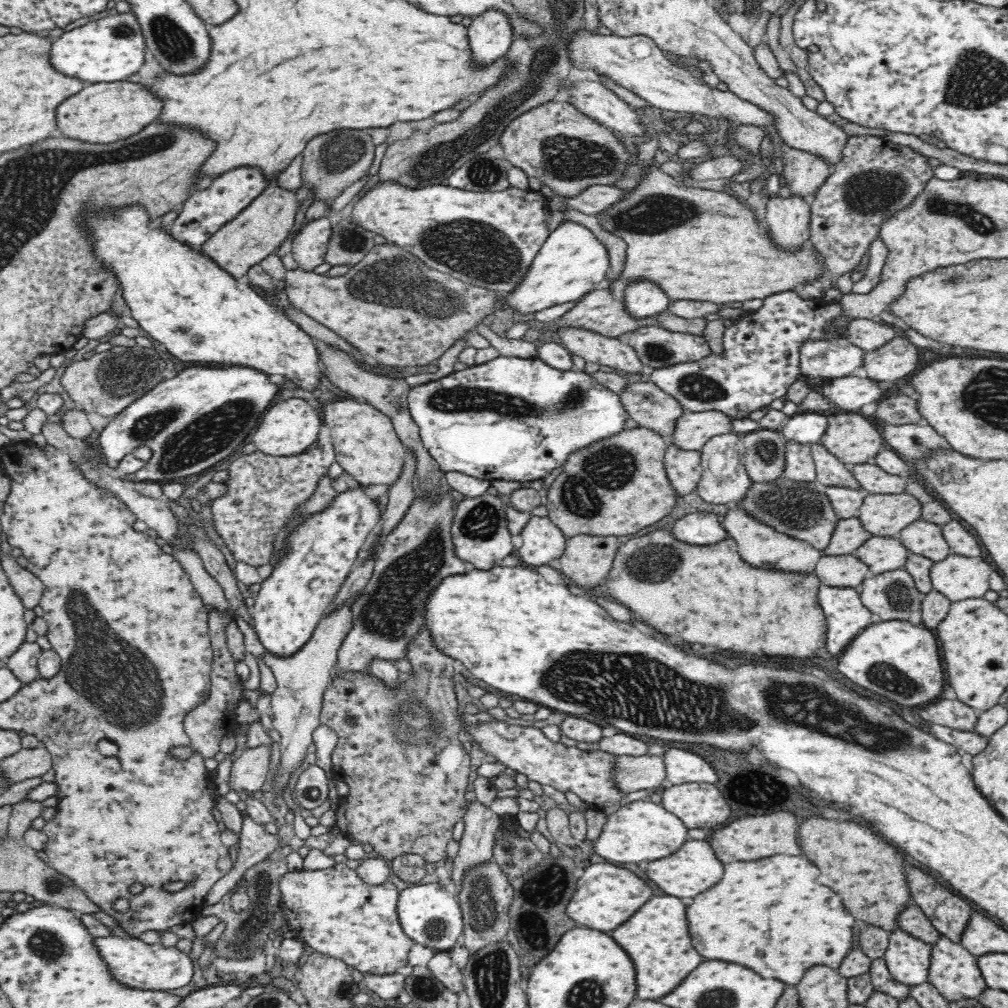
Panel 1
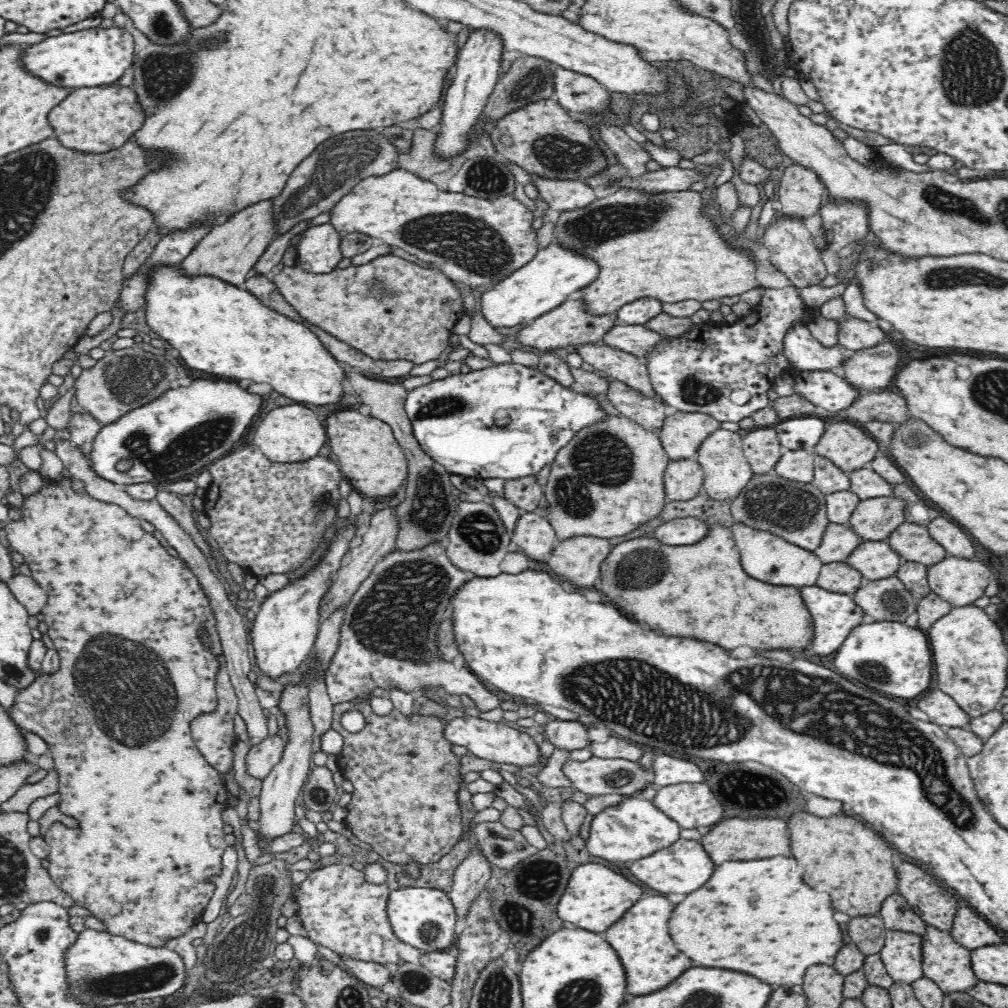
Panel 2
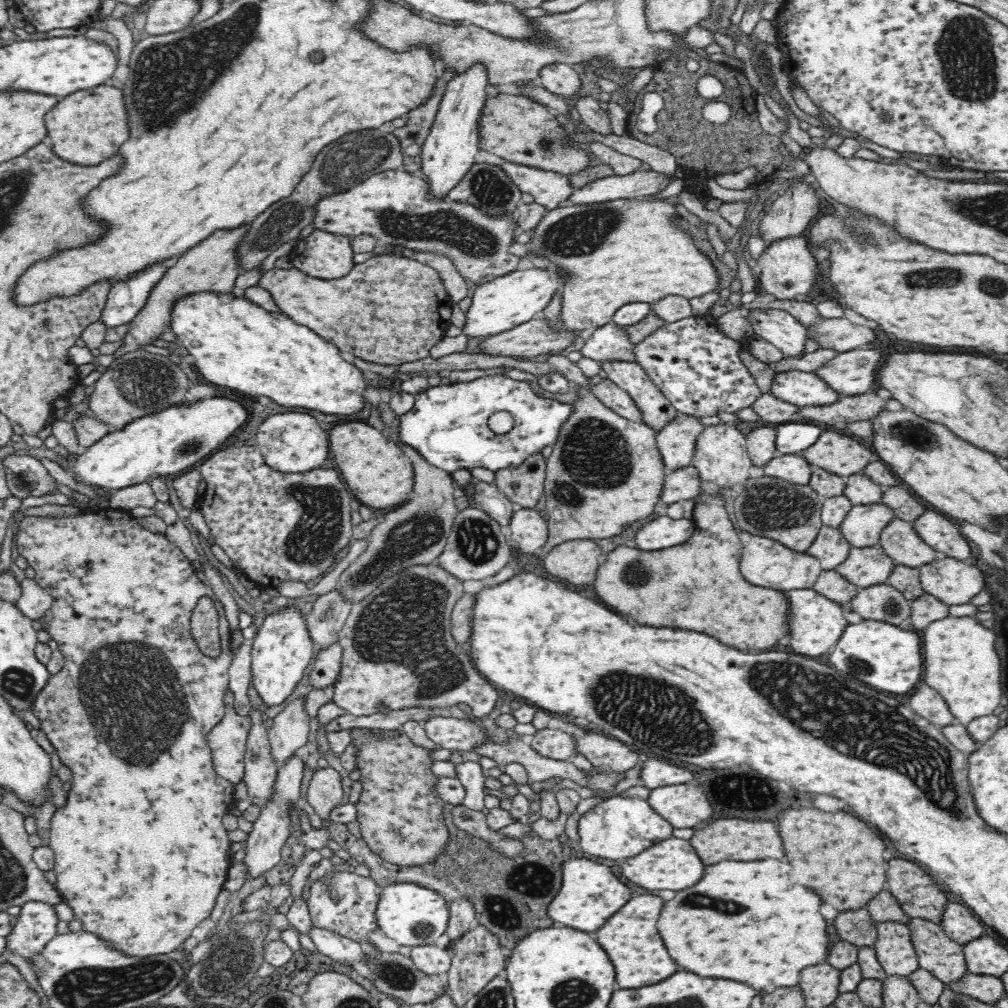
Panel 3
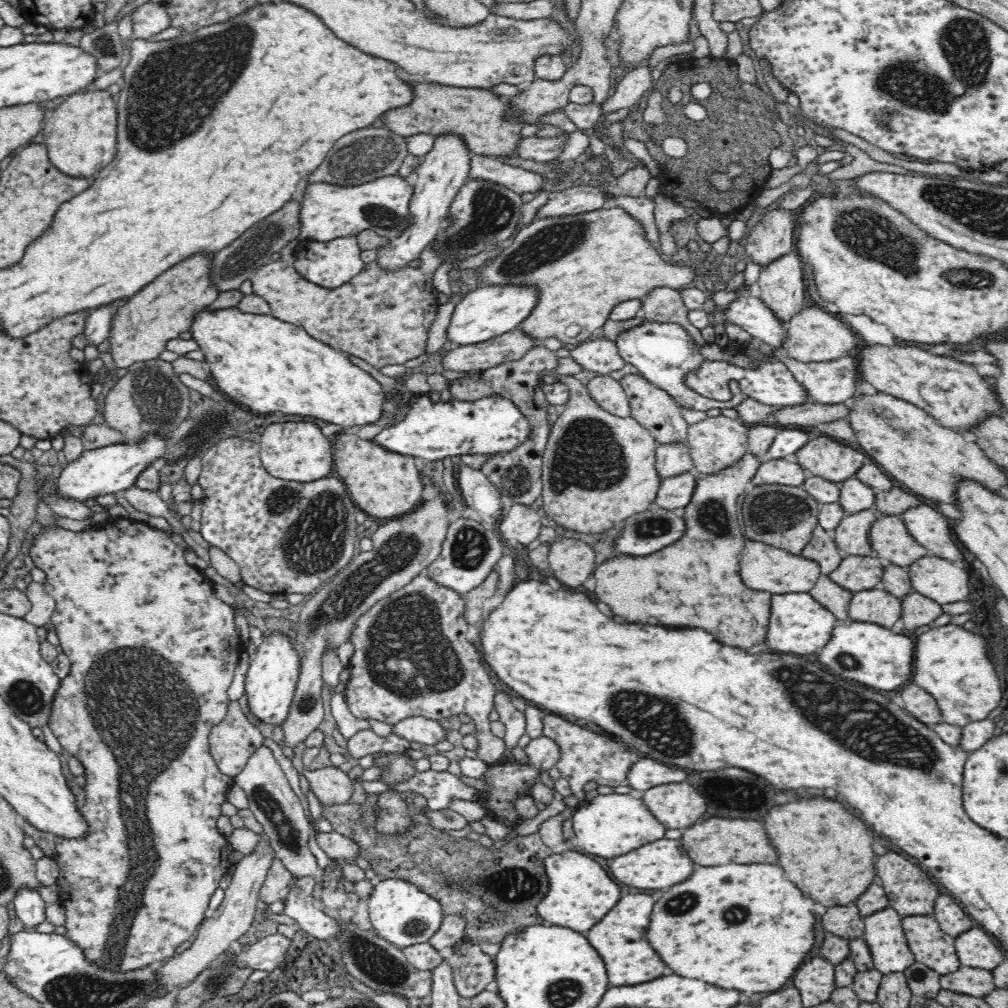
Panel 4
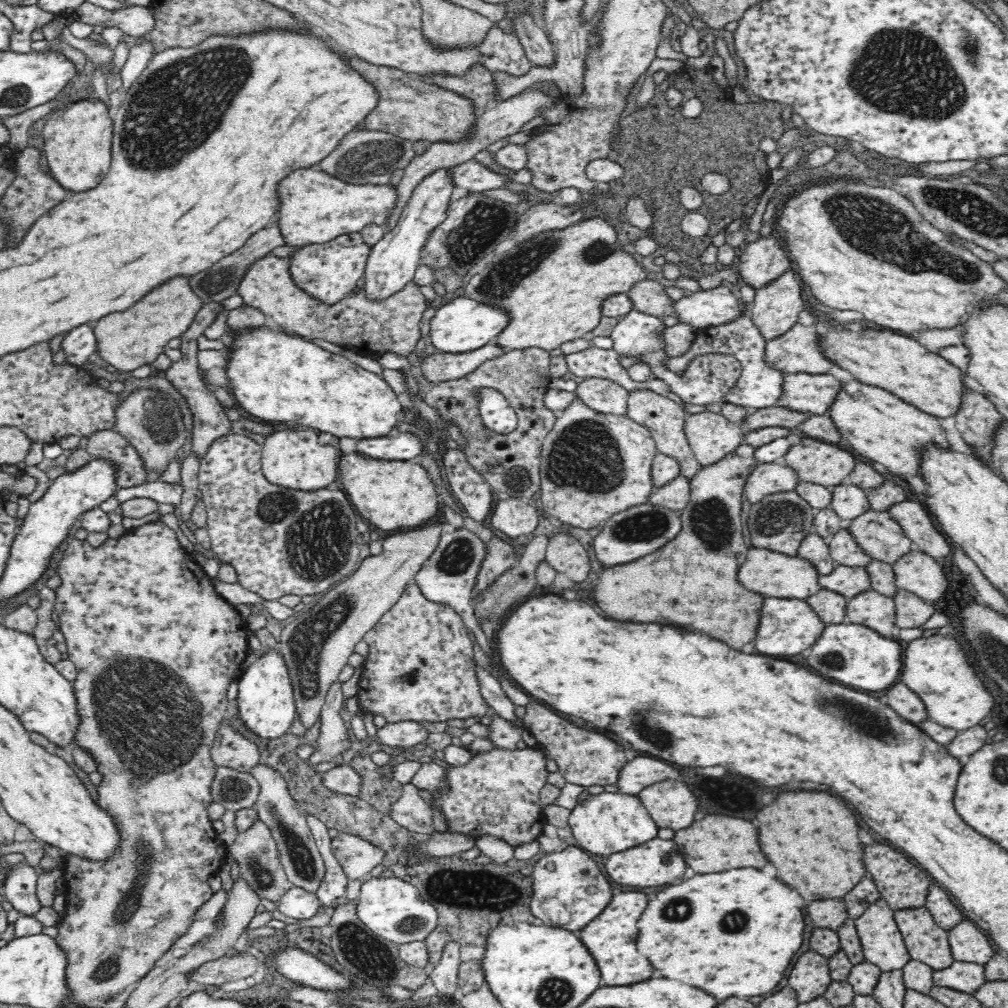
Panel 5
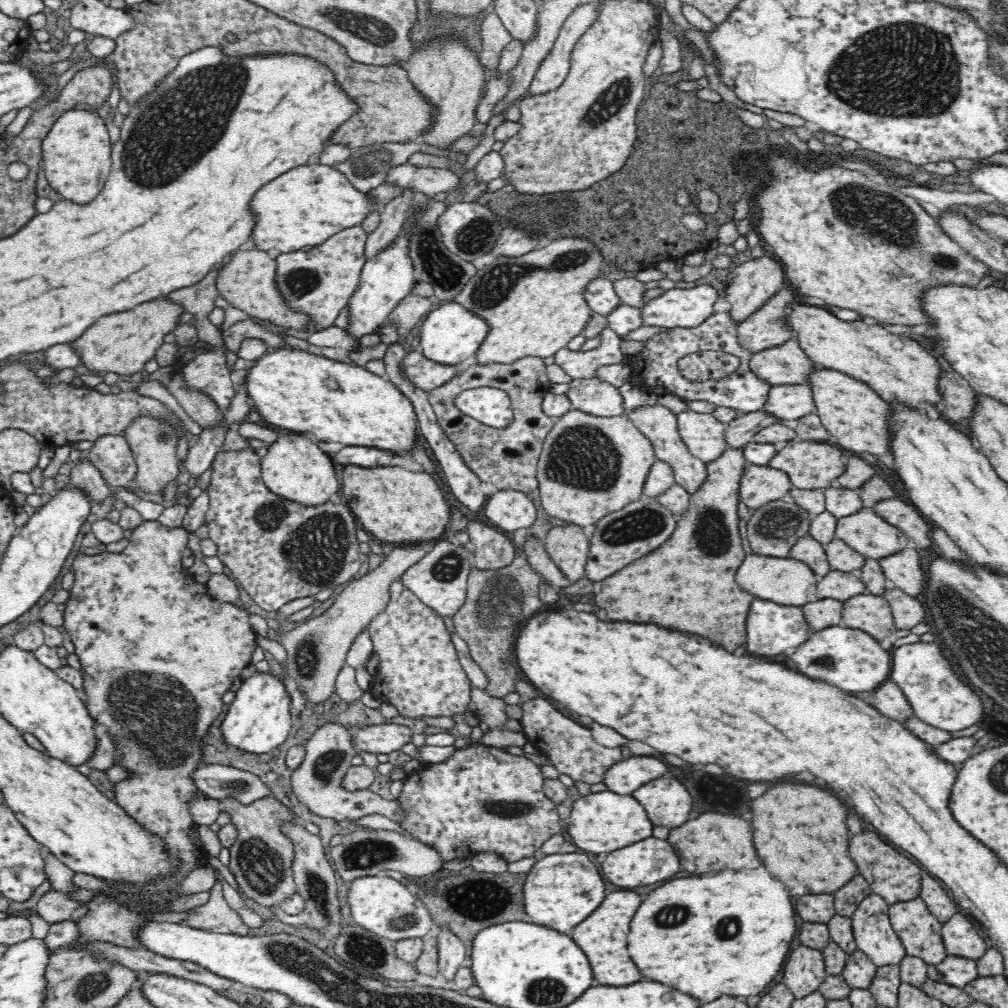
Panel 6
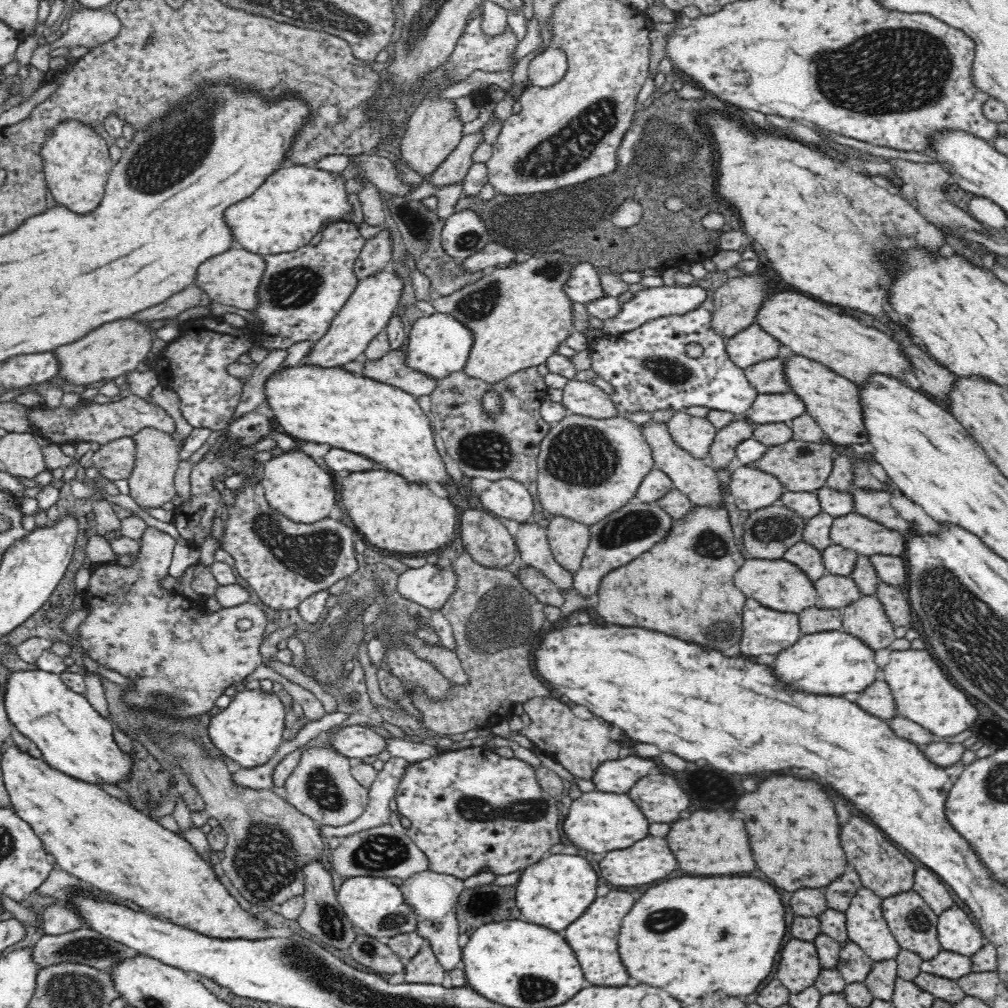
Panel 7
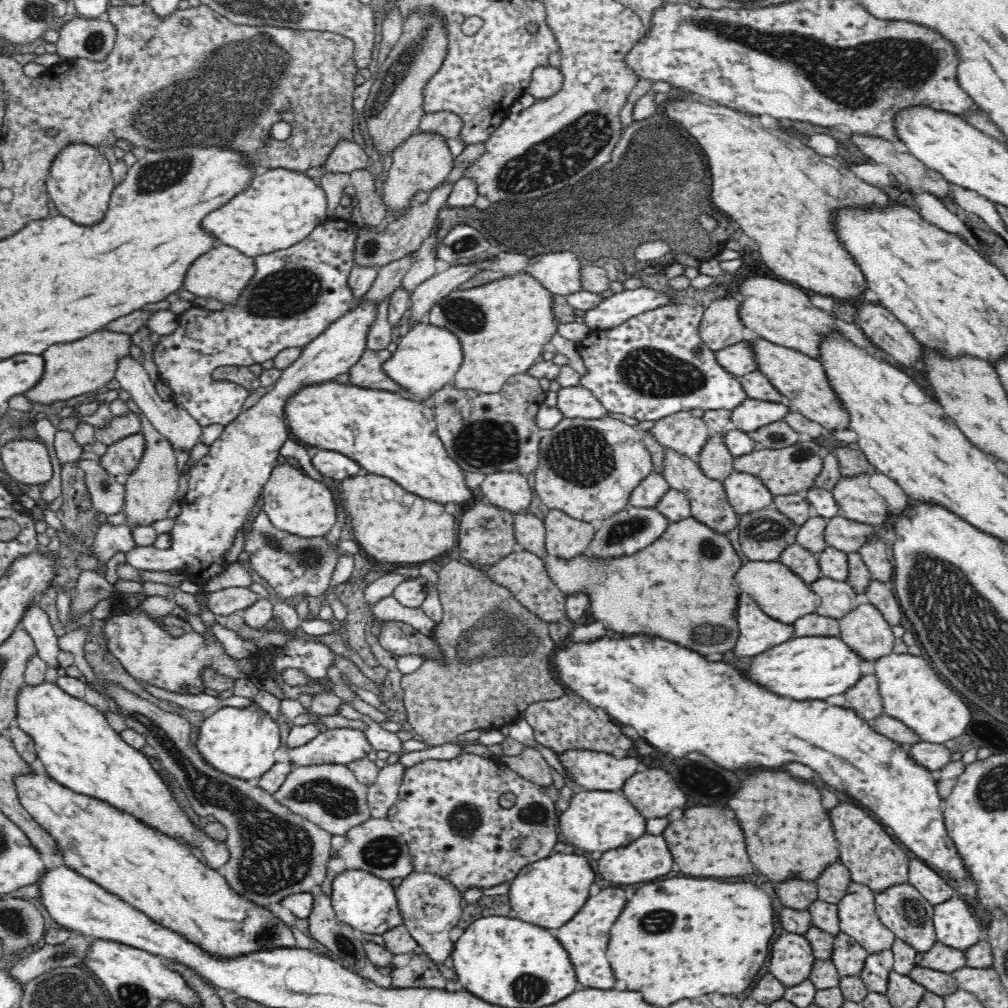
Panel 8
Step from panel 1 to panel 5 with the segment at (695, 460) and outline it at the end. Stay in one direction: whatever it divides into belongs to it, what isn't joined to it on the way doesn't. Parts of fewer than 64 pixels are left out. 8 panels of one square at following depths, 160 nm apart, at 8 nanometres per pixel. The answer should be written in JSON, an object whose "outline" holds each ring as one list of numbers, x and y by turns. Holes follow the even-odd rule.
{"outline":[[680,475,664,486,654,487,649,502,652,505,665,506,671,511,680,512,683,508,686,508,690,496,690,479]]}

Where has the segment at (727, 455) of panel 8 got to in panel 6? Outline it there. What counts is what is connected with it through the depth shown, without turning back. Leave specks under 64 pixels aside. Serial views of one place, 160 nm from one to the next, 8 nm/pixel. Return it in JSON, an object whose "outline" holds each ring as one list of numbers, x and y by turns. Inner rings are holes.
{"outline":[[764,409,739,414,734,420,726,424,725,439,729,448,743,447,752,441,752,437,760,432,763,428,775,425,780,422,779,418,775,418,773,414,766,412]]}

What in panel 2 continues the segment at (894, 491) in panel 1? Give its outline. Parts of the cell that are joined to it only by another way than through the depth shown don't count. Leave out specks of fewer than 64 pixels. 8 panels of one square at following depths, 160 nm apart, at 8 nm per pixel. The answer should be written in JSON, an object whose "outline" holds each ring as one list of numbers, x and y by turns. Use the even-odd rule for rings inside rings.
{"outline":[[861,469,848,473,851,490,854,491,861,500,893,496,893,484,886,482,875,470]]}

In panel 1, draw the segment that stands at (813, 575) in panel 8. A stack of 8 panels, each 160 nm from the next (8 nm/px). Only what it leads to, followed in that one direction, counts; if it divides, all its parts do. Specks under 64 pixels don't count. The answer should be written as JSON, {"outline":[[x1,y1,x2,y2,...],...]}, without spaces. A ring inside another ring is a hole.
{"outline":[[852,516,848,519,839,519,832,533,829,545,823,550,823,554,844,555,853,554,873,534,865,528,861,519]]}

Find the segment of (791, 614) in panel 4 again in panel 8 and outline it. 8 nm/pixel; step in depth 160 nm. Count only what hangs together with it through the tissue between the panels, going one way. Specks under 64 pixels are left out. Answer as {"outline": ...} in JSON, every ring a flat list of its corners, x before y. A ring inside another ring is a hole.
{"outline":[[742,594,738,600,738,624,740,638,734,650,736,656,756,656,770,650,774,644,782,644,795,638,793,624,784,624,770,618,746,594]]}

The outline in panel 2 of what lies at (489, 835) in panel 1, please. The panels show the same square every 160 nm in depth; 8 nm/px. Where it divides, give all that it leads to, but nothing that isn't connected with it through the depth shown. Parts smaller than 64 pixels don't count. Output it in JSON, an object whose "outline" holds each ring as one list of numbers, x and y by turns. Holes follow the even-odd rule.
{"outline":[[481,848,473,849,456,868,452,888,447,895,454,903,457,918,466,916,474,898,485,891,486,883,491,878,491,866]]}

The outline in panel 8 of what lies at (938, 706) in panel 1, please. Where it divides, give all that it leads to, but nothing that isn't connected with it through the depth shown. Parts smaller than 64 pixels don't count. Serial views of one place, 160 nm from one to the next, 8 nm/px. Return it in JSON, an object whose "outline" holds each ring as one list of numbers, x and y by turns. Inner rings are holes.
{"outline":[[864,675,844,696,853,709,864,720,869,721,886,713,884,702,879,696,879,684,875,675]]}

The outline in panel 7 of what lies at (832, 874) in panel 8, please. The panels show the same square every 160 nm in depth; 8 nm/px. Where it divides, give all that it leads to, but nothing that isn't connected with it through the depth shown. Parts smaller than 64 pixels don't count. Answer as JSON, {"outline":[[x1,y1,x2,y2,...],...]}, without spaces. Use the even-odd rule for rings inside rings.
{"outline":[[846,868,846,874,826,886,827,905,834,910,845,913,854,895,863,887,859,874,854,868]]}

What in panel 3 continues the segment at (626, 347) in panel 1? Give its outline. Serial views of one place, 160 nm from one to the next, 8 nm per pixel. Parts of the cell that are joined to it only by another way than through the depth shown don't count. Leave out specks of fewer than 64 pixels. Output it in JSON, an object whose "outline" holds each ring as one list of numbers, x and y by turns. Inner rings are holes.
{"outline":[[602,360,599,364,606,379,615,382,634,399,648,426,659,431,676,416,677,410,672,403,635,360]]}

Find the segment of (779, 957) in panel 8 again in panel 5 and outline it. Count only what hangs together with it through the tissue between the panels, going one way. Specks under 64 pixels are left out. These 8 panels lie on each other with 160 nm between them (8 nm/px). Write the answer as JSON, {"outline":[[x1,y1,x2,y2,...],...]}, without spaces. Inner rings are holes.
{"outline":[[817,952,802,954,788,978,788,984,794,988,799,1003,807,1003,823,996,831,983,829,958]]}

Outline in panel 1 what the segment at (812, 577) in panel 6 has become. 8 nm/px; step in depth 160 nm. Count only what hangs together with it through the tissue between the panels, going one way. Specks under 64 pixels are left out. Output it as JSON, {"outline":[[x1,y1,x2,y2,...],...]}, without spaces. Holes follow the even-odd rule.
{"outline":[[741,505,728,509,721,524,726,529,728,536,738,544,742,560,746,560,748,564,758,566,758,568,779,568,788,573,815,572,816,563,822,552,804,540,778,532,775,528,756,520,754,515,748,514]]}

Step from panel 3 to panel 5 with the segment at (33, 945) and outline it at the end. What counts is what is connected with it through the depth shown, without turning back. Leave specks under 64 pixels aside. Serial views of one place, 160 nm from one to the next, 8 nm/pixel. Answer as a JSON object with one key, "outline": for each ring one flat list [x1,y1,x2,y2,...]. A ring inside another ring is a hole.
{"outline":[[24,863,16,865,2,886,2,894,22,915,34,916,42,908,37,897,36,868]]}

